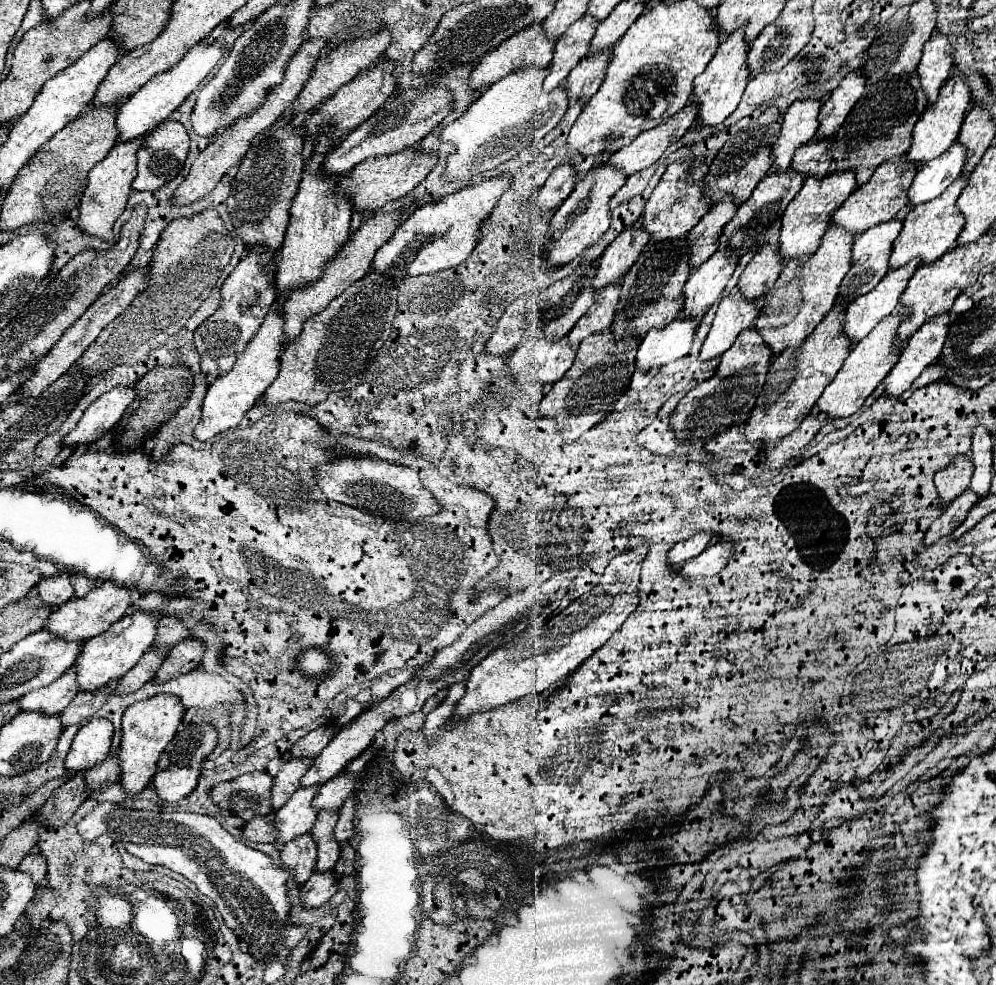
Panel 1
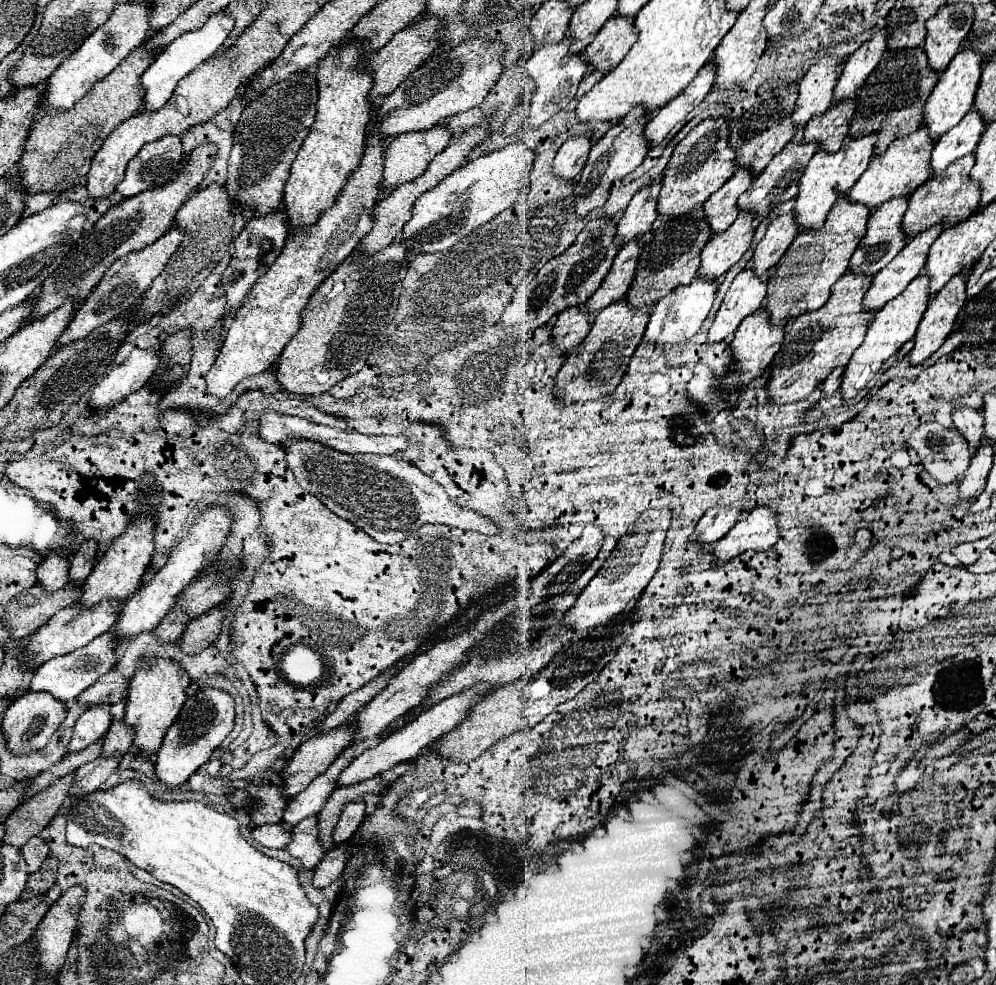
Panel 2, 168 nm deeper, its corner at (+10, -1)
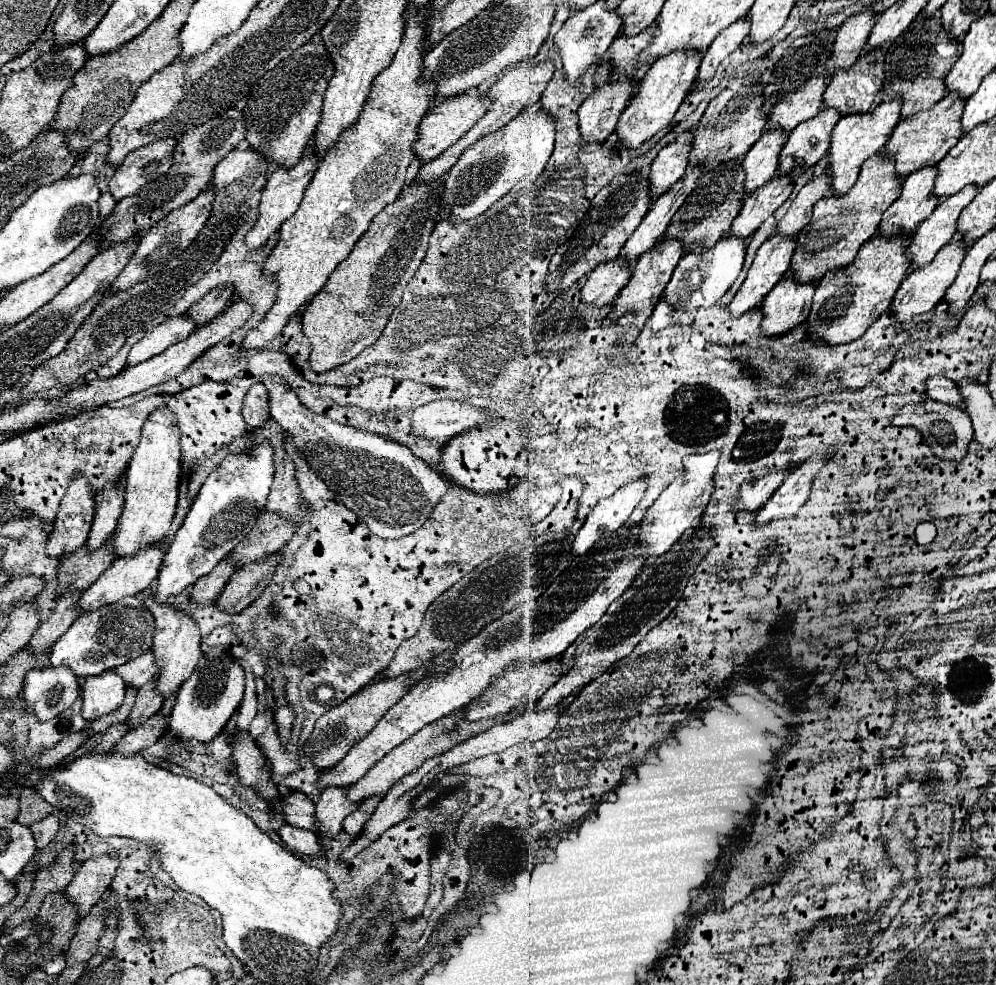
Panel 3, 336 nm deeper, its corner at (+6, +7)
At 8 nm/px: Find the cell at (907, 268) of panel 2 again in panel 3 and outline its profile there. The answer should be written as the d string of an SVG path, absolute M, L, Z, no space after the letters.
M966 186L952 198L938 204L932 216L928 216L928 220L924 220L916 228L906 248L910 270L918 270L930 264L936 252L950 242L950 238L956 232L956 220L960 210L968 206L976 194L978 194L978 186Z

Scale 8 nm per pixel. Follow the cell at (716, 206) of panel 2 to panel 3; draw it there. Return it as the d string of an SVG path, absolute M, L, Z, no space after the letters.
M768 130L760 136L760 140L750 148L750 152L742 160L742 168L746 172L744 192L752 194L760 186L764 186L776 172L776 162L780 154L780 146L788 136L778 130Z

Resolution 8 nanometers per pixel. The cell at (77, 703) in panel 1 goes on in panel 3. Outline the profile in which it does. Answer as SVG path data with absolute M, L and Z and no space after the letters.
M144 654L134 658L132 662L126 662L122 666L114 668L116 674L120 674L120 678L124 680L124 684L128 688L140 688L146 682L150 682L156 676L156 666L154 666L154 658L152 654Z

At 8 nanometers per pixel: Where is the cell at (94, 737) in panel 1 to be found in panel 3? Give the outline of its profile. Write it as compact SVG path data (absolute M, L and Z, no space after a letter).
M108 670L106 674L92 676L84 680L82 688L82 716L86 722L94 722L96 718L102 718L104 714L110 714L120 706L124 700L124 682L120 680L118 674Z

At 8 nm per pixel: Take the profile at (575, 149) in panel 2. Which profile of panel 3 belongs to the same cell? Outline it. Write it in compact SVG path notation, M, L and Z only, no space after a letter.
M606 66L596 70L596 86L594 94L578 108L578 130L582 140L590 144L600 144L614 132L618 116L636 94L632 78L608 84Z

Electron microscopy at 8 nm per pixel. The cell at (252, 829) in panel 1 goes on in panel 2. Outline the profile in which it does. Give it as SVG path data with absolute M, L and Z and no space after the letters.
M268 824L268 826L258 826L254 828L252 832L254 840L262 846L268 846L268 848L286 848L290 842L292 842L292 834L286 826L282 824Z

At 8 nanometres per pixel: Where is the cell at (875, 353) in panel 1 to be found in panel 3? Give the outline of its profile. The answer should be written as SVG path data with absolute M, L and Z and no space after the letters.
M950 242L948 246L944 246L942 250L938 250L938 254L934 256L934 260L928 266L906 274L906 278L902 280L898 292L892 298L890 314L896 320L906 322L906 320L910 320L914 316L930 312L942 300L946 288L954 282L954 278L958 274L958 268L960 268L960 262L964 260L964 254L966 254L966 246L960 246L960 242Z

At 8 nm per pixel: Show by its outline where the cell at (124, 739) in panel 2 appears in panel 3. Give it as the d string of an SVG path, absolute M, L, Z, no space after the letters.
M154 682L144 684L138 692L136 692L136 704L130 712L130 728L144 724L148 718L152 718L160 708L162 708L164 698L160 698L160 694L154 692Z

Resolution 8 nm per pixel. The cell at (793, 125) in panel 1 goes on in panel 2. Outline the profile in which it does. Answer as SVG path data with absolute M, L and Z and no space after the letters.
M822 56L800 80L800 96L792 112L792 120L798 126L804 126L812 116L824 114L832 106L832 92L836 88L842 64L844 60L838 60L834 56Z

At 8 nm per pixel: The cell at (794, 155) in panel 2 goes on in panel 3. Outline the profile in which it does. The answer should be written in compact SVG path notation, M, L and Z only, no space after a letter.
M822 110L812 120L796 126L782 146L776 172L796 178L796 174L804 174L824 158L830 146L830 132L838 120L840 114L836 110Z

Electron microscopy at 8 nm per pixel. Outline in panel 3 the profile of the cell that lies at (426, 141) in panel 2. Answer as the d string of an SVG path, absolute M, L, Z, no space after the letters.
M460 94L456 98L448 98L442 104L434 106L422 120L418 126L418 140L412 144L414 156L420 158L422 162L430 162L434 160L438 154L442 154L446 148L450 148L458 138L462 138L488 110L490 100L486 96L468 96L468 94Z

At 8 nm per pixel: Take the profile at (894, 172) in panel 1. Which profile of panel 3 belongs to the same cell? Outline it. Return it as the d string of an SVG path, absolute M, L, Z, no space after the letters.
M956 92L946 94L940 102L936 102L930 110L918 112L914 118L900 122L888 142L884 144L886 158L896 164L896 176L904 180L908 174L914 174L920 168L936 166L948 150L960 140L960 118L962 118L964 102L958 98Z

